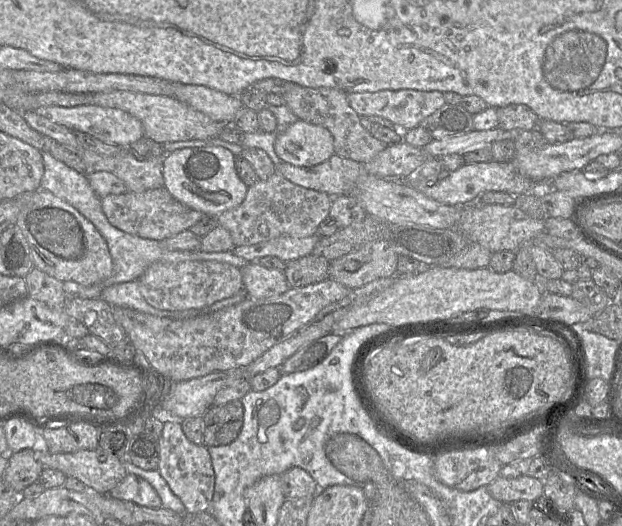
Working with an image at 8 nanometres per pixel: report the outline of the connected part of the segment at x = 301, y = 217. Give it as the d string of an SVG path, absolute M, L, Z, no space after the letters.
M275 172L264 181L248 187L245 200L237 207L216 217L217 225L231 235L234 246L247 246L280 236L303 238L318 233L319 225L329 216L332 197L324 192L307 189Z

